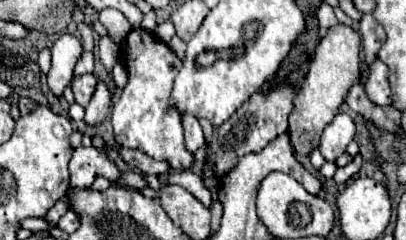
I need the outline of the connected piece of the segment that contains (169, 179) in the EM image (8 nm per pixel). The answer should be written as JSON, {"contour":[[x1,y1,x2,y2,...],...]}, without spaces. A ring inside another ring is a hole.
{"contour":[[182,169,182,171,168,171,164,175,158,175,158,179,162,183,174,183,174,185,182,185,184,189,188,189,200,203,204,203,206,207,210,207,212,199,210,199,210,191,204,187,202,177,192,173,190,169]]}

